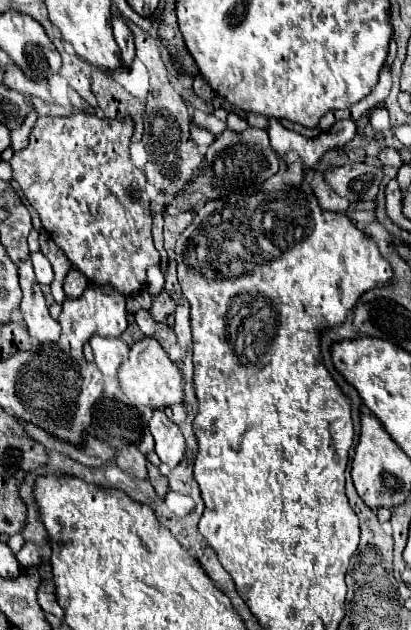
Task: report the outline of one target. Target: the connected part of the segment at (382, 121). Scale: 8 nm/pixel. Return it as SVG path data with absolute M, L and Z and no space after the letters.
M376 108L376 110L372 112L370 124L372 124L372 128L376 128L376 130L388 130L388 128L390 128L388 110L386 110L386 108Z

